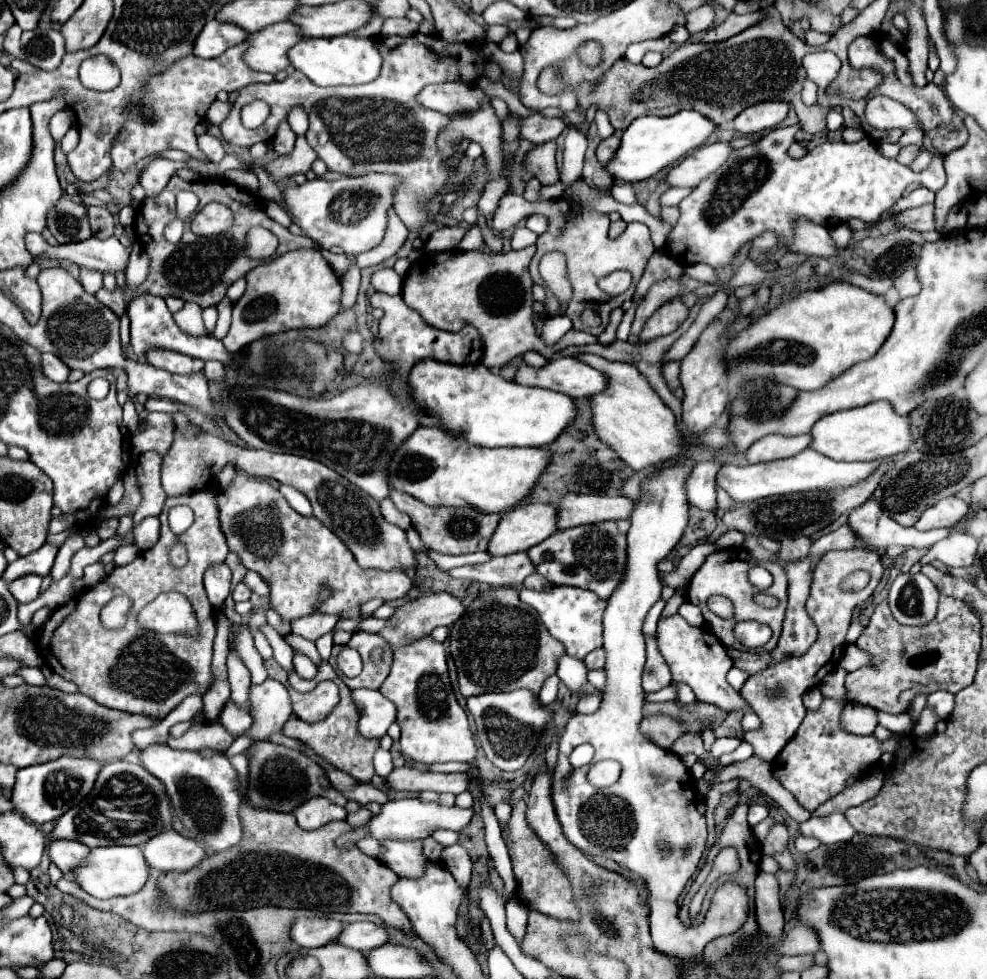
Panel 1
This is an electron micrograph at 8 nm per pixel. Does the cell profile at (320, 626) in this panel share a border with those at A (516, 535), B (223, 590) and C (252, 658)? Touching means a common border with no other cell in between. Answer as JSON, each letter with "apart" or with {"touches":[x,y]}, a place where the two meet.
{"A":"apart","B":"apart","C":"apart"}

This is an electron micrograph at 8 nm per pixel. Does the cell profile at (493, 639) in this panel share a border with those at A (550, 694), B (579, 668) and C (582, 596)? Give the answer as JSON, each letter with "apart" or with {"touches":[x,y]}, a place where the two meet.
{"A":{"touches":[543,682]},"B":{"touches":[557,661]},"C":{"touches":[540,620]}}

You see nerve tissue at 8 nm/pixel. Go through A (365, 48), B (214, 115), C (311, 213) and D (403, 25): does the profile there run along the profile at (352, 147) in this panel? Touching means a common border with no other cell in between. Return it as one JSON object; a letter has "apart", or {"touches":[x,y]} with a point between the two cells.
{"A":{"touches":[306,76]},"B":{"touches":[227,115]},"C":{"touches":[384,173]},"D":{"touches":[401,35]}}

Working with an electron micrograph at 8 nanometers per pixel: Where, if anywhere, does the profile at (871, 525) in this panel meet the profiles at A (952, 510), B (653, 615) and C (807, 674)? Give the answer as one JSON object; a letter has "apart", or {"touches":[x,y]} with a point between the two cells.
{"A":{"touches":[932,528]},"B":"apart","C":{"touches":[871,548]}}

